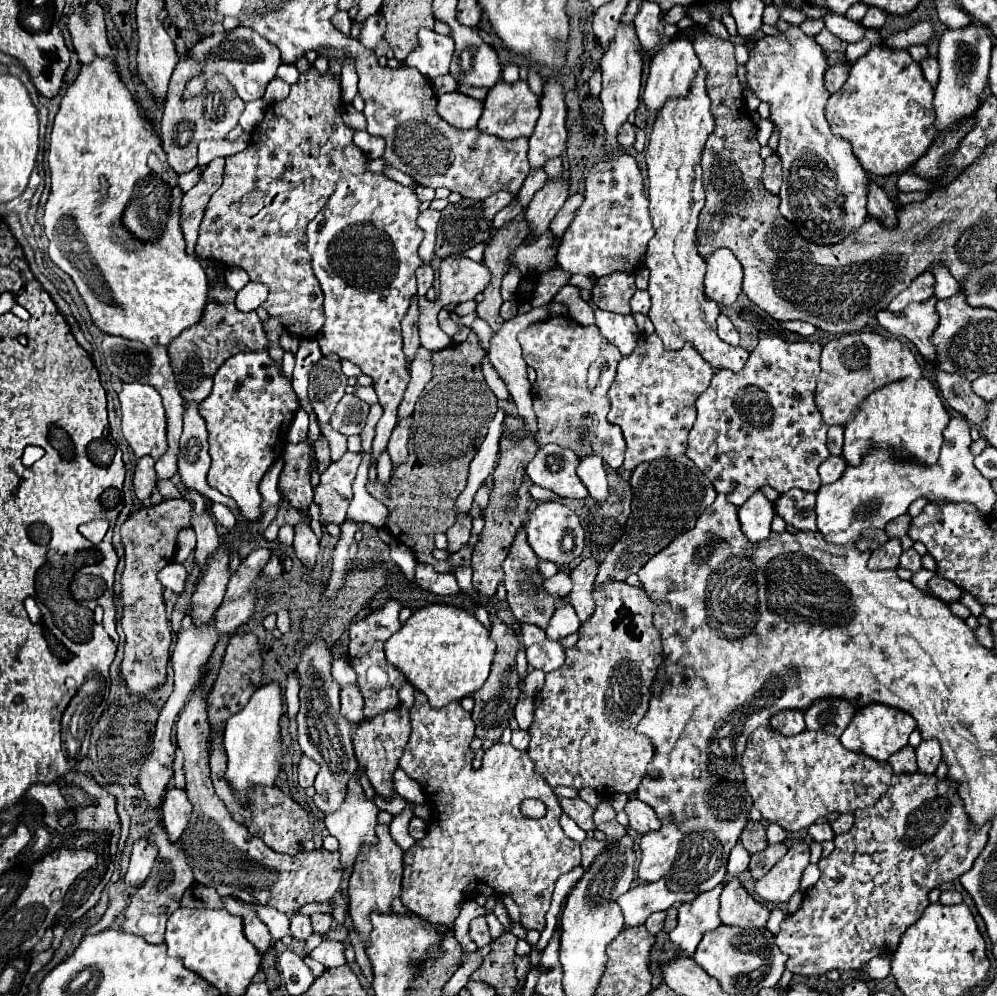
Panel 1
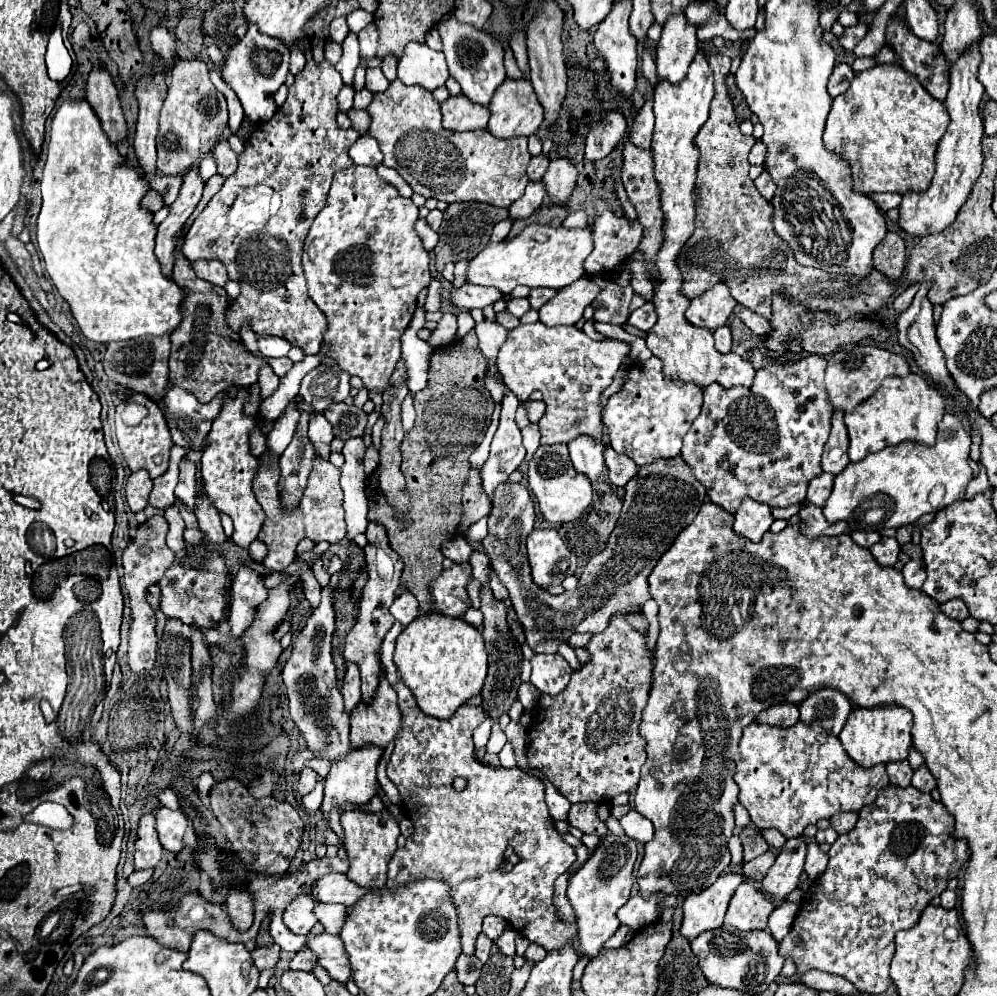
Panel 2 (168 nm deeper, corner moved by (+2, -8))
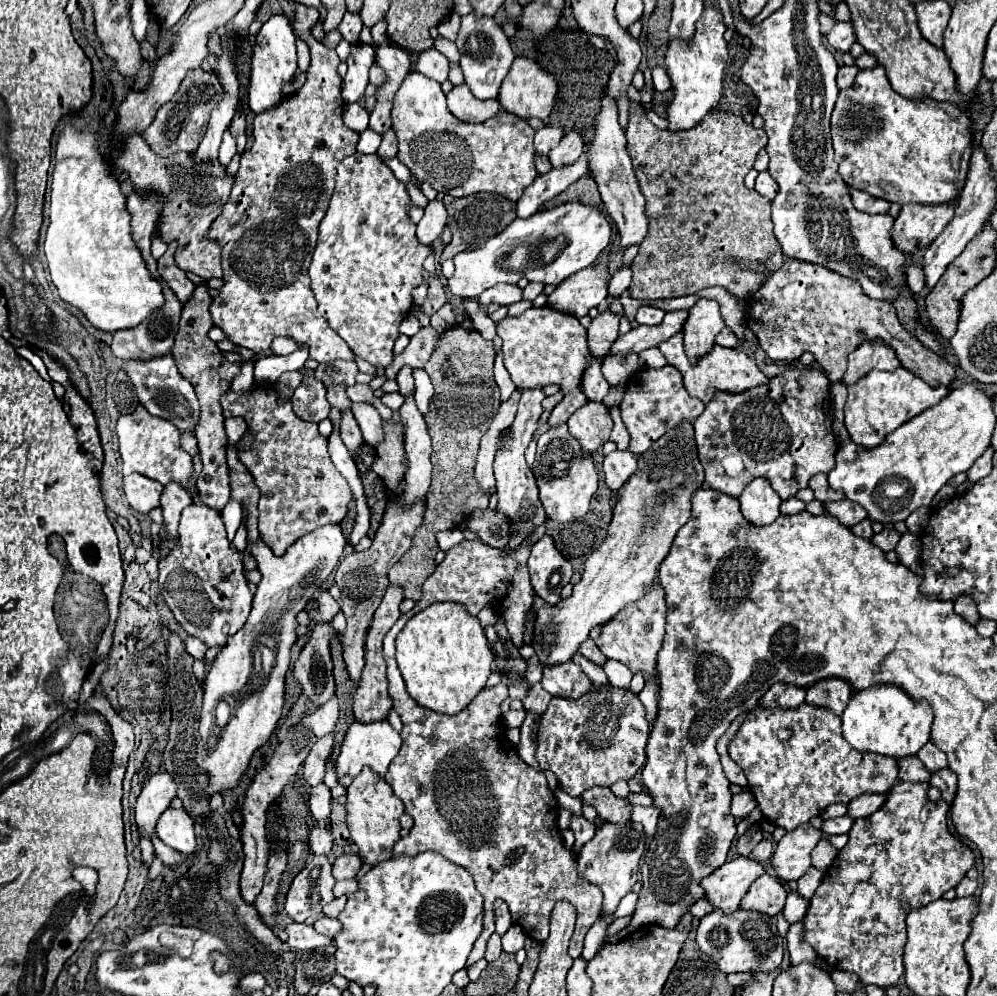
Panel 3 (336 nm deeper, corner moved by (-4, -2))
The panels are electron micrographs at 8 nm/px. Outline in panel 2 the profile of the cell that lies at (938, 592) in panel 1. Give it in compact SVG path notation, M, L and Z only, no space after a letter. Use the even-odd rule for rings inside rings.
M960 600L944 602L944 604L940 604L940 610L942 610L944 614L948 614L950 618L956 618L956 620L964 620L964 618L970 616L970 614L968 614L968 608L966 608L964 602L960 602Z

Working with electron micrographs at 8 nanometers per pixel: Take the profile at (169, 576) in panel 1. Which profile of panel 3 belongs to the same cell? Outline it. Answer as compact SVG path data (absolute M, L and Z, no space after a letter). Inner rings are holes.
M196 502L184 508L178 542L158 564L158 588L176 622L208 648L224 646L242 628L252 606L252 592L244 578L242 554L228 542L220 512Z

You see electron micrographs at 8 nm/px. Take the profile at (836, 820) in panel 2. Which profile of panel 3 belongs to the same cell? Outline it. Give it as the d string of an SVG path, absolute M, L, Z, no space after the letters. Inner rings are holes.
M874 794L874 796L858 796L848 804L848 814L852 818L870 816L870 812L876 812L886 802L886 794Z

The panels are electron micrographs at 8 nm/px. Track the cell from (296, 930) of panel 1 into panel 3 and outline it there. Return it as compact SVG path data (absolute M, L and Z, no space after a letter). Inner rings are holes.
M314 856L294 878L286 894L286 912L294 922L306 922L334 900L334 878L326 856Z

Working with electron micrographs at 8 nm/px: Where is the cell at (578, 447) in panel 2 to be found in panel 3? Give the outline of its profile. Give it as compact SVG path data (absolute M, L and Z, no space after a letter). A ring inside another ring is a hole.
M586 402L574 416L568 420L570 434L578 438L586 454L596 452L604 442L608 442L612 430L612 418L608 408L602 402Z

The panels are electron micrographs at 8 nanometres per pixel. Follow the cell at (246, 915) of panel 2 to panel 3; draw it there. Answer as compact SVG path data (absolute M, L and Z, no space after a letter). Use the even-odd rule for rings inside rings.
M338 698L322 704L320 708L306 712L306 716L300 718L298 724L294 724L292 728L288 728L286 740L278 744L278 748L274 750L270 762L254 776L252 784L246 790L246 800L242 804L242 844L244 844L244 868L240 874L240 892L242 898L252 904L256 900L256 896L262 890L264 884L264 874L266 874L266 864L270 858L270 846L266 840L266 810L270 808L270 804L274 802L274 798L280 796L282 788L294 780L294 774L298 772L302 760L306 760L310 748L316 744L318 738L322 738L324 734L334 734L334 726L338 722Z

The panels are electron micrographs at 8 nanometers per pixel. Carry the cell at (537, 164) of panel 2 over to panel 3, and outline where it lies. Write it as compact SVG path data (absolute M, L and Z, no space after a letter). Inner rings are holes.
M550 124L542 126L540 130L536 130L536 138L534 138L534 146L536 146L536 152L540 154L548 154L562 138L562 132Z

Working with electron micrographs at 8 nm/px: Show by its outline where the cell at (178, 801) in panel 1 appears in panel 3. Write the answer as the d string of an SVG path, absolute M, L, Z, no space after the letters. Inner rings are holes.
M168 808L160 816L156 824L156 832L166 846L178 850L180 854L190 854L196 850L194 820L184 810Z

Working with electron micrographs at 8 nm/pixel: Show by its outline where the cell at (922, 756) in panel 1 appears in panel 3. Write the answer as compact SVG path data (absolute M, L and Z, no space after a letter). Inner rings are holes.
M948 768L934 772L934 774L932 774L932 780L930 780L930 784L936 786L936 788L942 792L942 798L944 798L948 804L950 804L950 800L954 800L956 782L958 782L958 780L956 780L954 772L950 772Z

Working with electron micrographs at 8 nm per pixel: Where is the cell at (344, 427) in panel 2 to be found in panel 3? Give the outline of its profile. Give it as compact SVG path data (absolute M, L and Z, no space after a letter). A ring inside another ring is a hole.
M336 384L334 388L328 388L326 398L328 398L328 402L330 402L334 408L338 408L338 410L344 410L344 408L352 406L352 402L350 402L348 396L346 396L346 386L342 386L342 384Z

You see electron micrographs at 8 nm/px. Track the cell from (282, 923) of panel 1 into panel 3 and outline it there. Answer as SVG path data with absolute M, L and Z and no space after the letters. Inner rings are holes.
M292 922L292 924L286 926L286 932L288 932L286 944L288 944L292 950L314 950L314 948L332 944L332 938L330 938L330 936L318 934L310 924Z

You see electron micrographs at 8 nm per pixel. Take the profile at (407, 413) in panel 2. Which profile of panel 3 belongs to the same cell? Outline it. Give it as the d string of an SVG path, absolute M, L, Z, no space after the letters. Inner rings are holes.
M402 366L400 372L396 374L396 382L400 386L400 394L408 396L414 390L414 376L412 376L412 368L410 366Z

